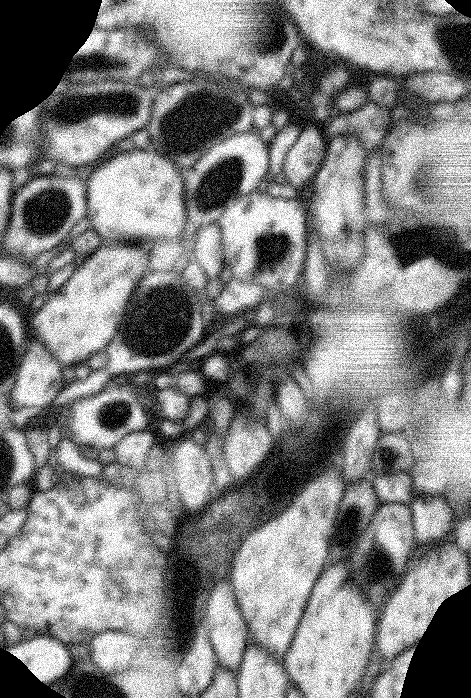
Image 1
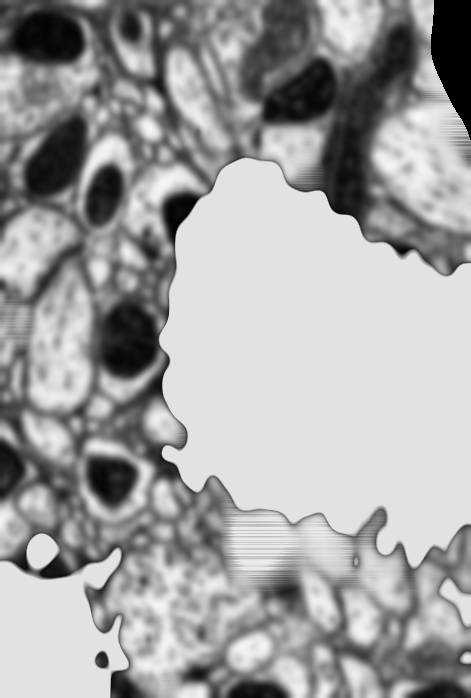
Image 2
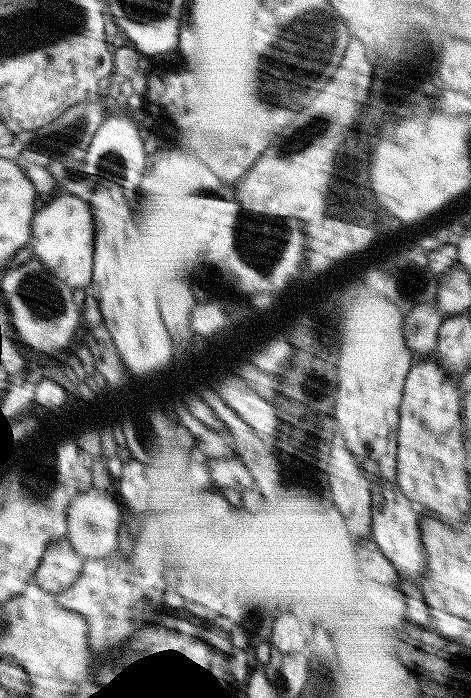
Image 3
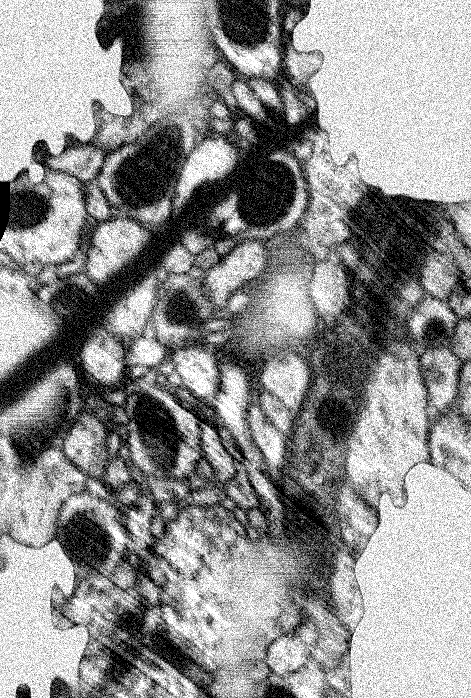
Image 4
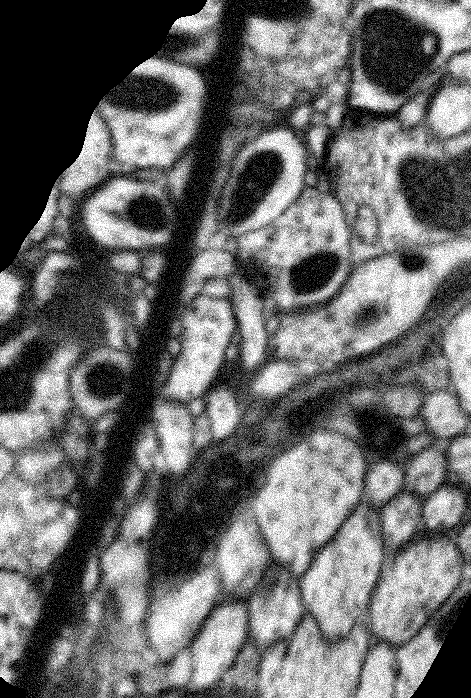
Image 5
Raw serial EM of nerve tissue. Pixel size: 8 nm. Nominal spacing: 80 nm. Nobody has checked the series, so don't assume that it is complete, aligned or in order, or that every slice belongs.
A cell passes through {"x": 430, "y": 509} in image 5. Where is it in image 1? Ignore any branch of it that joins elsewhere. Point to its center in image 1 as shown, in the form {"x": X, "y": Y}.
{"x": 431, "y": 517}

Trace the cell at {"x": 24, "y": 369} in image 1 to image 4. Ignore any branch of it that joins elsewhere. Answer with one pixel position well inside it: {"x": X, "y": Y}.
{"x": 103, "y": 359}

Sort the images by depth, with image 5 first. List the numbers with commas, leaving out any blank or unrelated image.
5, 3, 4, 2, 1

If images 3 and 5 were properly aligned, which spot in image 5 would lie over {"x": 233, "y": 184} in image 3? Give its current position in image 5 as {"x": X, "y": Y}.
{"x": 359, "y": 261}

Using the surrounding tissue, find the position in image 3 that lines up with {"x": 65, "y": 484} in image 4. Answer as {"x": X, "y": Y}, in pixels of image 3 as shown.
{"x": 73, "y": 468}

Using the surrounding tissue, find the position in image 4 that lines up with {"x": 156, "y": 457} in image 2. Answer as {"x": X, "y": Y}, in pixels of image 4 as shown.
{"x": 202, "y": 408}

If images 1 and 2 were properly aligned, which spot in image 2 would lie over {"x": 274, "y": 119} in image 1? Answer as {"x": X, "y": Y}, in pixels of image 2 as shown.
{"x": 115, "y": 104}

